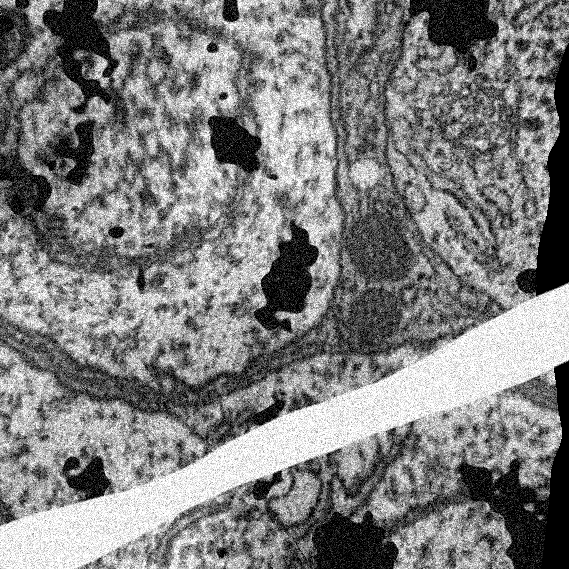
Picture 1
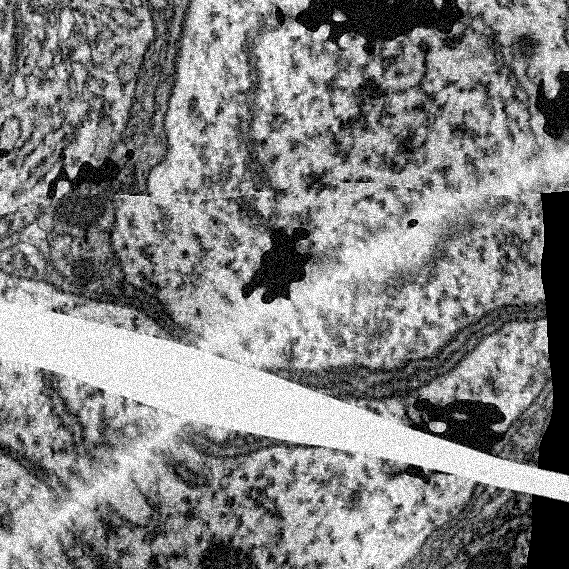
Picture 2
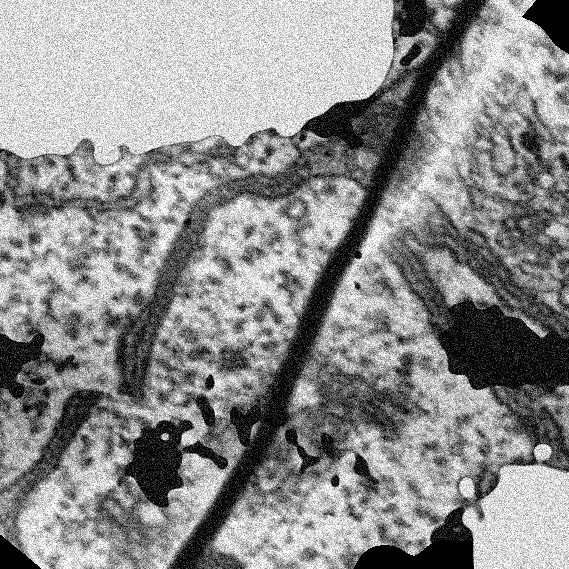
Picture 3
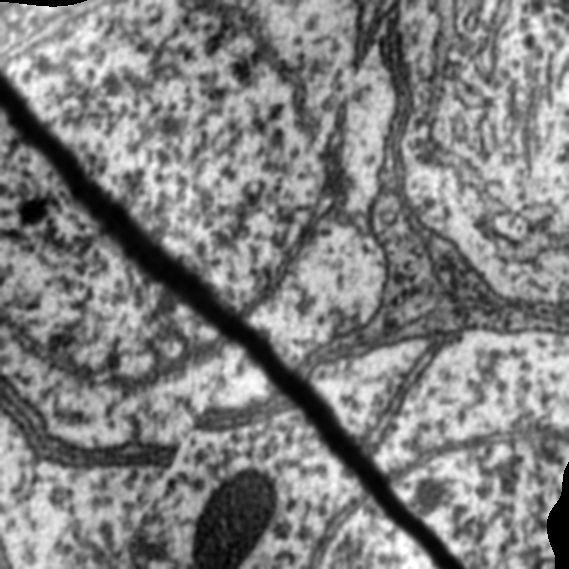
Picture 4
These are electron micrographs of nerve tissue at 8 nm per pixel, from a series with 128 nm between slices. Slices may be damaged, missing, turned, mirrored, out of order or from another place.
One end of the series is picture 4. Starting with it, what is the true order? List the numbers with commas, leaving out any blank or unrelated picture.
4, 2, 1, 3

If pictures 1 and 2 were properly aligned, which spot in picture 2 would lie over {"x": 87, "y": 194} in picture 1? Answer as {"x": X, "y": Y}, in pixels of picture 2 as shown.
{"x": 429, "y": 179}

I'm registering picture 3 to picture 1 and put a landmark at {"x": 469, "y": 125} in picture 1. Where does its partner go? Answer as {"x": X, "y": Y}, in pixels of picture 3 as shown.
{"x": 545, "y": 218}

